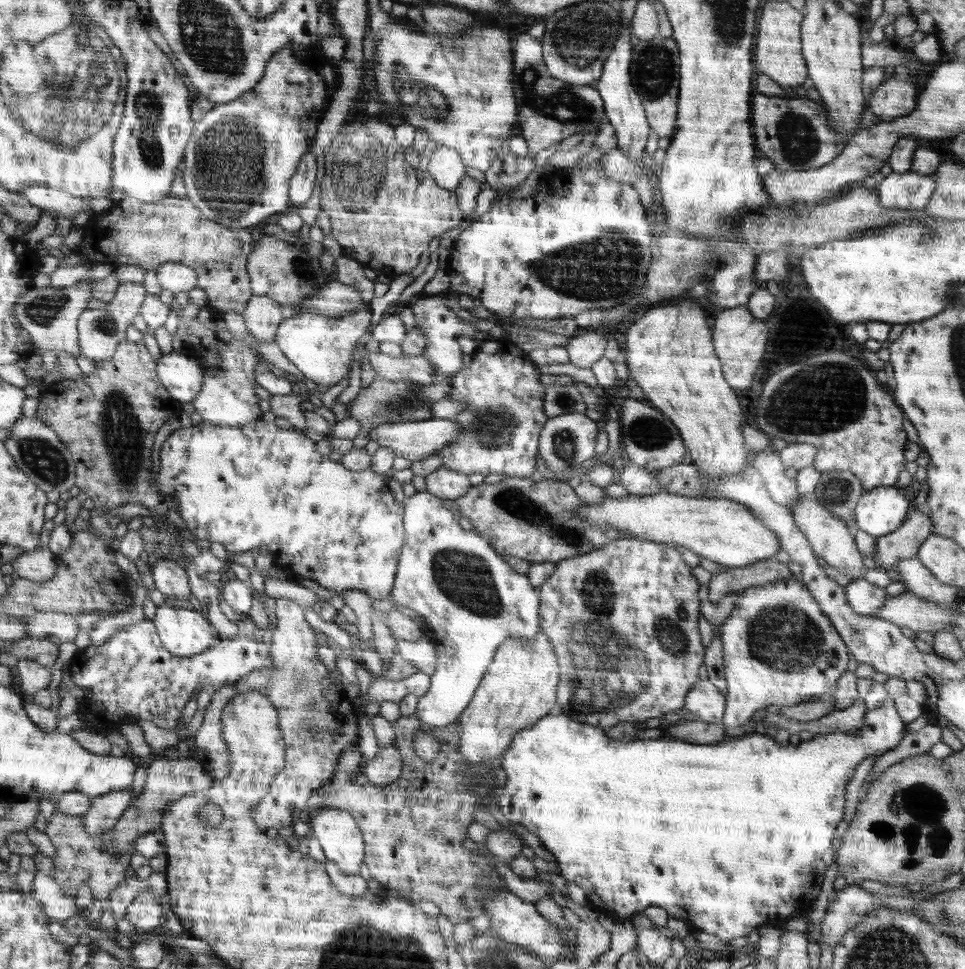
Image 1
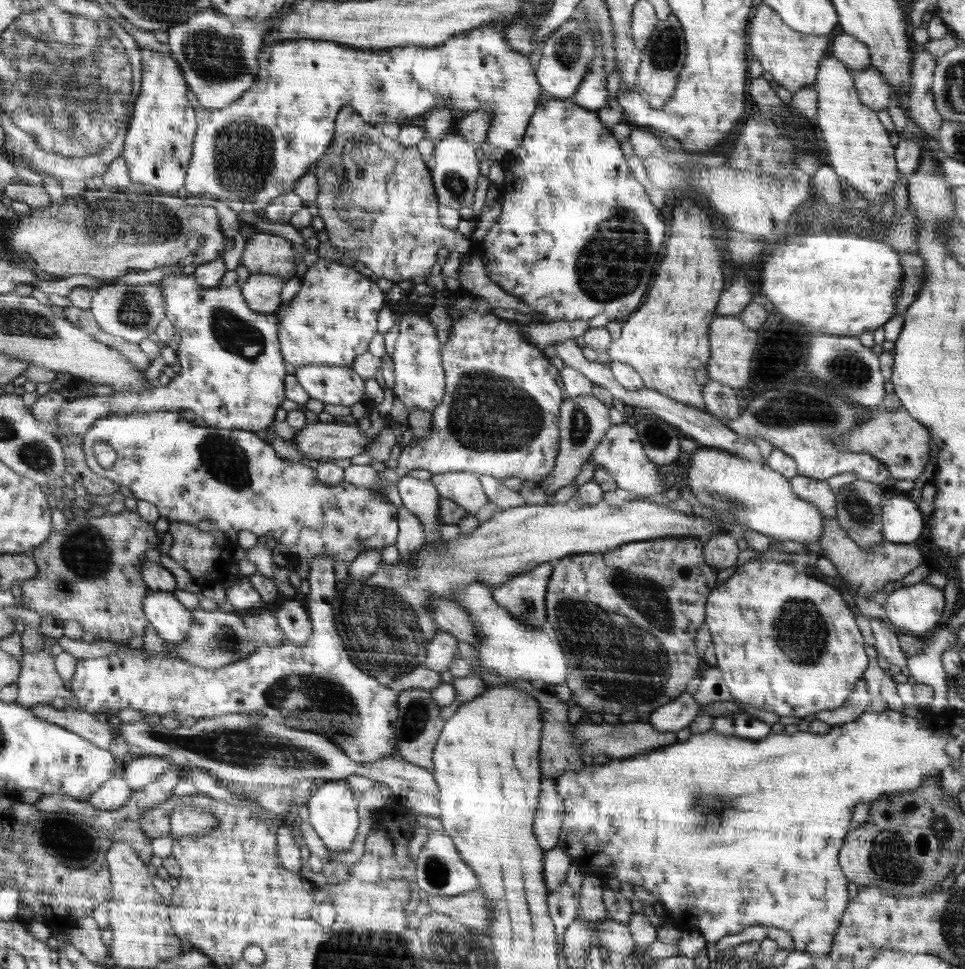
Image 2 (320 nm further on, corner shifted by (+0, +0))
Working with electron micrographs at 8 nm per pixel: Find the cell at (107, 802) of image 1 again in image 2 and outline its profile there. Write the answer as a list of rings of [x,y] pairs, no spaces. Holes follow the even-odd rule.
[[[142,754],[126,763],[124,778],[132,792],[154,782],[174,764],[170,757]]]

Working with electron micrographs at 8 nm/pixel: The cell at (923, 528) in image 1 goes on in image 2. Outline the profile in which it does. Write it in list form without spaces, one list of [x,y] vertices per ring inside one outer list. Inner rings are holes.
[[[837,519],[823,520],[823,534],[819,540],[822,556],[834,564],[838,574],[852,587],[856,596],[866,600],[888,582],[900,581],[908,572],[926,563],[922,551],[915,544],[892,544],[884,540],[875,550],[864,550],[847,535]]]

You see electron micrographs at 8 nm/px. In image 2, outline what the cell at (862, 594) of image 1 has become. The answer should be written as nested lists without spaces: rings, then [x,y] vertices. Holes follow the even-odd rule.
[[[925,581],[894,590],[883,607],[887,620],[918,636],[932,633],[948,613],[944,607],[944,591]]]

